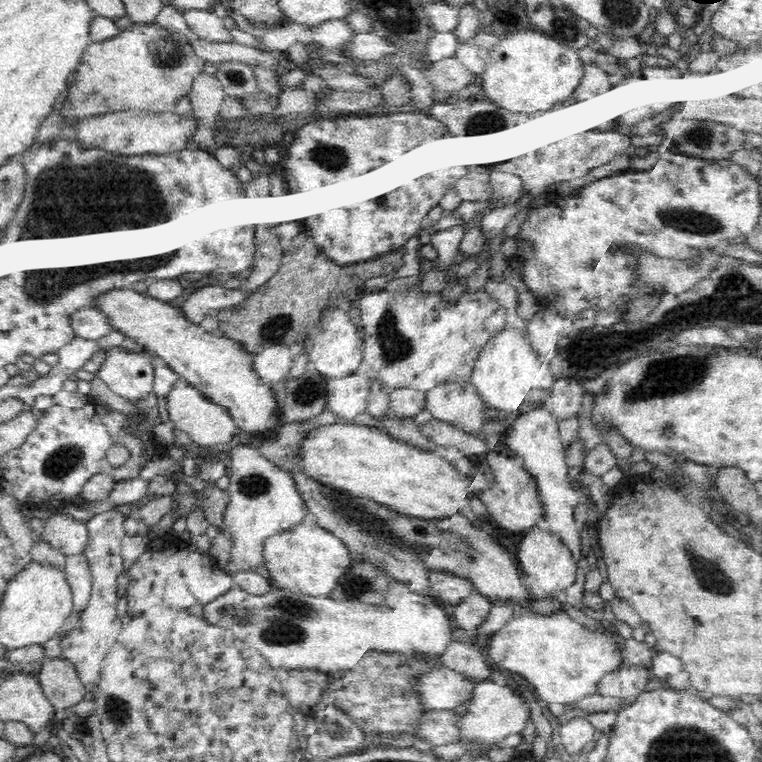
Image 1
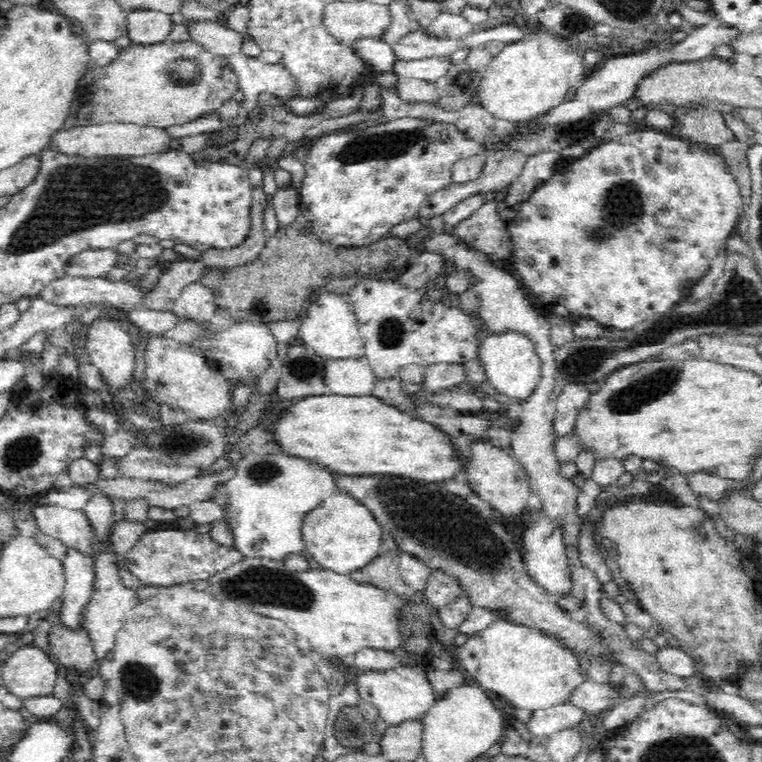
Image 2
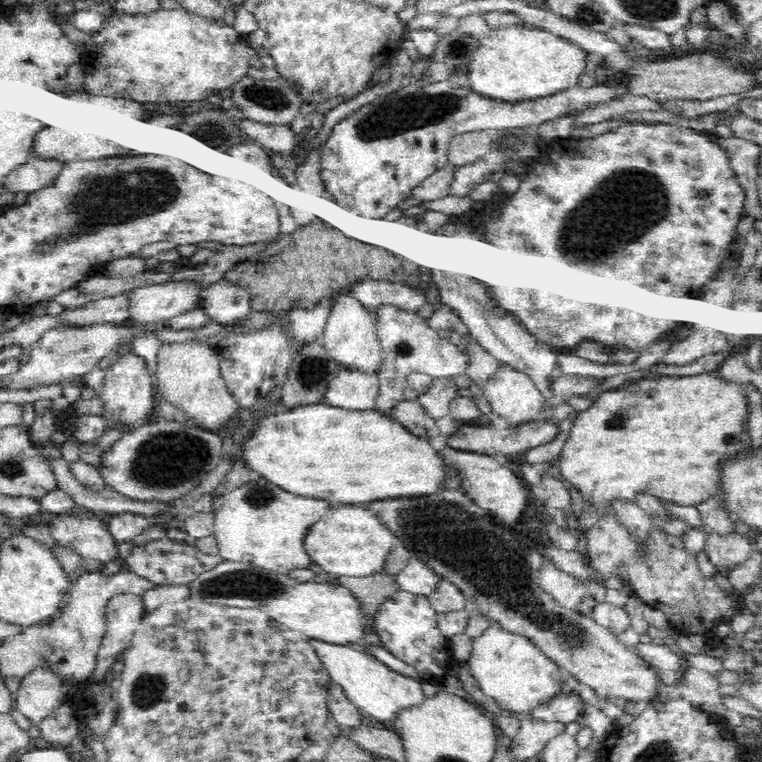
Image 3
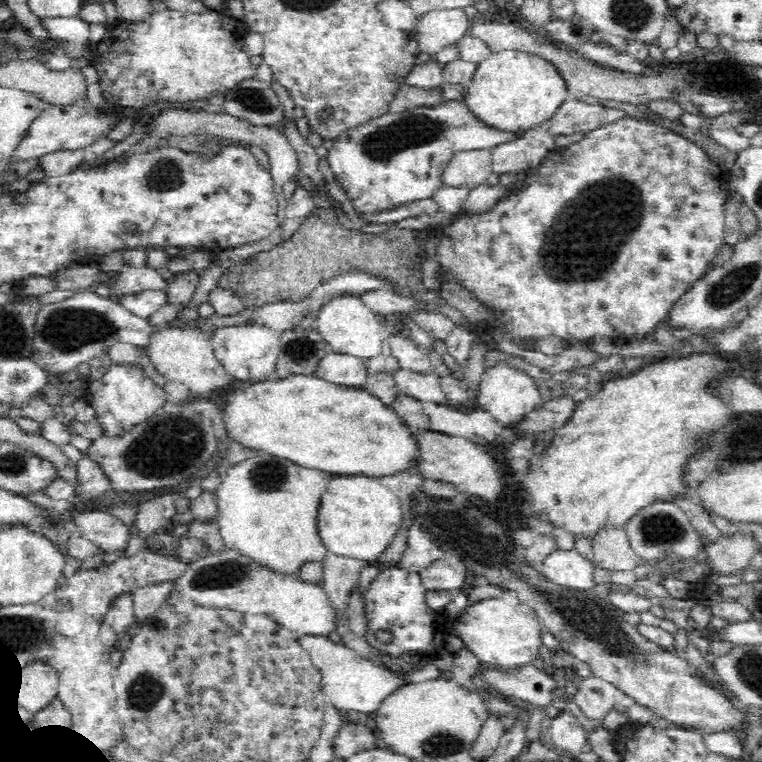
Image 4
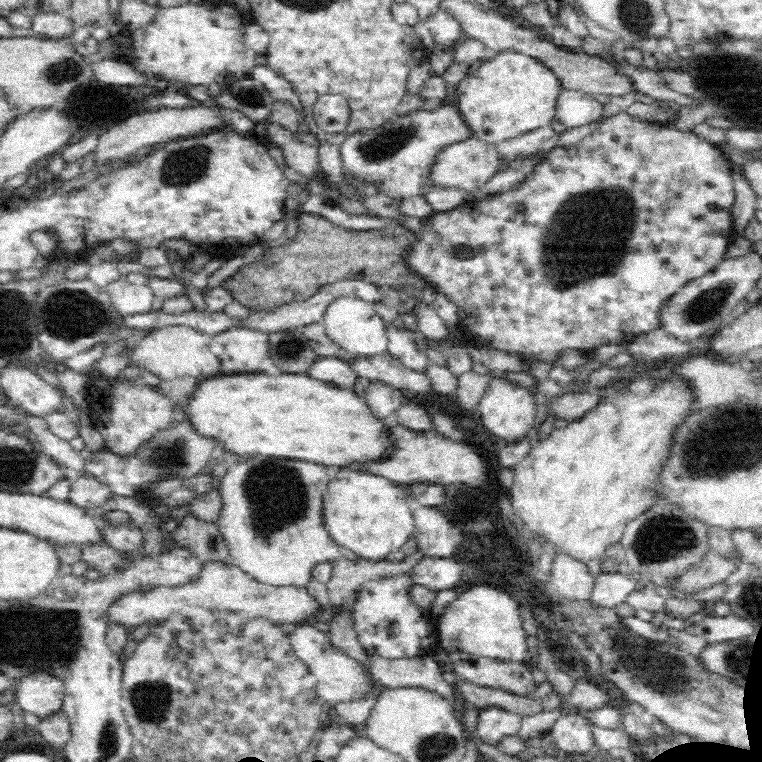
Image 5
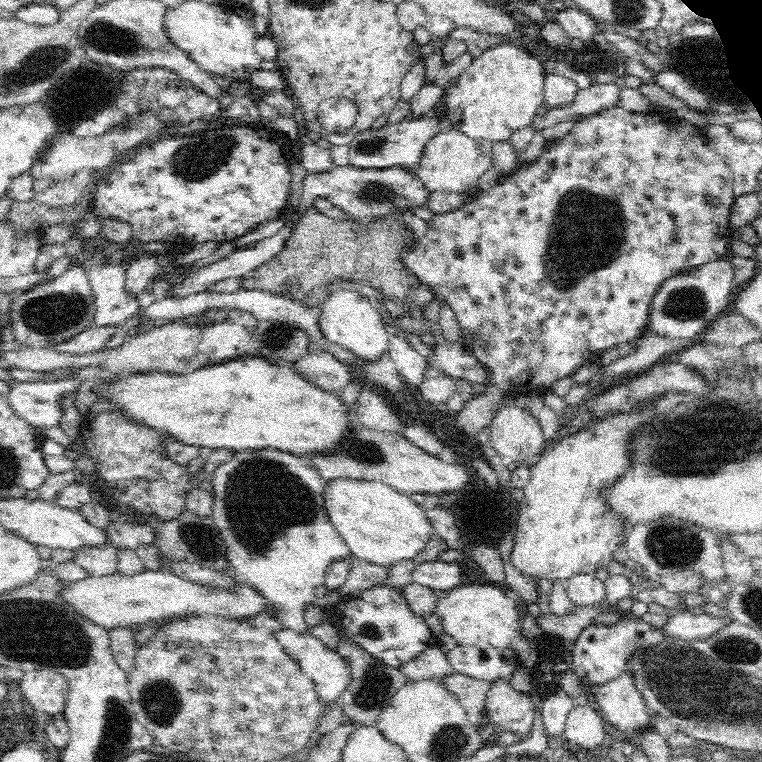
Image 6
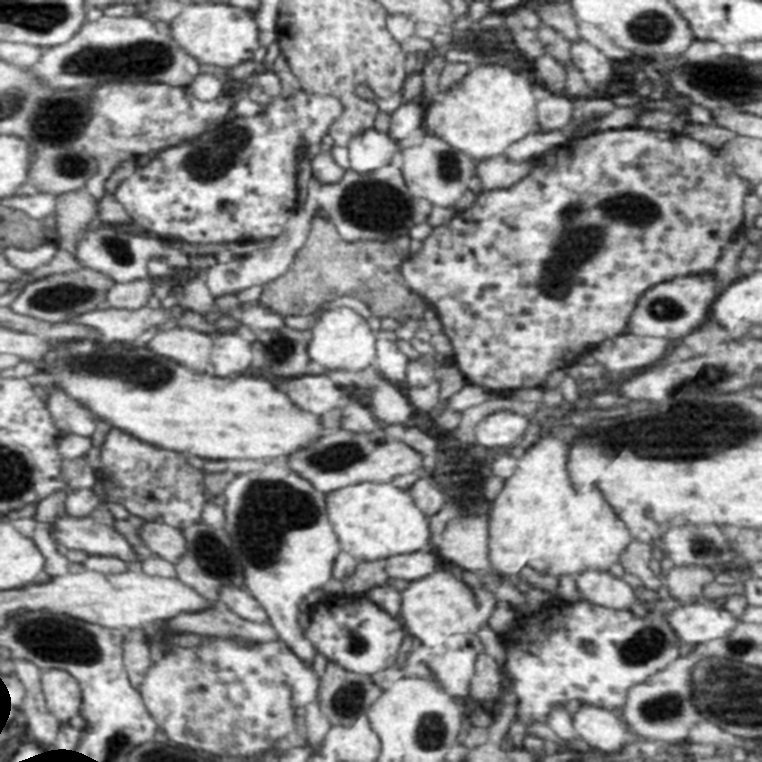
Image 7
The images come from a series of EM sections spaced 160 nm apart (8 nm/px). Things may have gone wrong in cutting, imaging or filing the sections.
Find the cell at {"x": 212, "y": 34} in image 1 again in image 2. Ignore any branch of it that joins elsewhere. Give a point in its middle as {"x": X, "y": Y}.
{"x": 221, "y": 41}

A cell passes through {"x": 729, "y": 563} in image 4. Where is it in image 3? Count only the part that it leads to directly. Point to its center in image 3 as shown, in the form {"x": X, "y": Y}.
{"x": 728, "y": 550}

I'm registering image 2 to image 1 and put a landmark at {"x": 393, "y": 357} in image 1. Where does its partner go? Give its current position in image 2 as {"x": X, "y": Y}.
{"x": 394, "y": 338}

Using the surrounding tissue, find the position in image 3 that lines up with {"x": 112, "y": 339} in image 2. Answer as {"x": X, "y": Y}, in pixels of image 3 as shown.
{"x": 126, "y": 351}

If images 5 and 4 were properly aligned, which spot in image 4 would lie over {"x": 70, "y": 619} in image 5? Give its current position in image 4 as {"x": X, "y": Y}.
{"x": 70, "y": 619}

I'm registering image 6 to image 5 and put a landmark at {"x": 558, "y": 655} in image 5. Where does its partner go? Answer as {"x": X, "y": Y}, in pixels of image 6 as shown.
{"x": 565, "y": 651}

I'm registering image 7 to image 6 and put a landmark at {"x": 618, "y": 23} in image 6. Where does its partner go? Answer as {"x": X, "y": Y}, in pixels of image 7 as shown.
{"x": 627, "y": 44}

